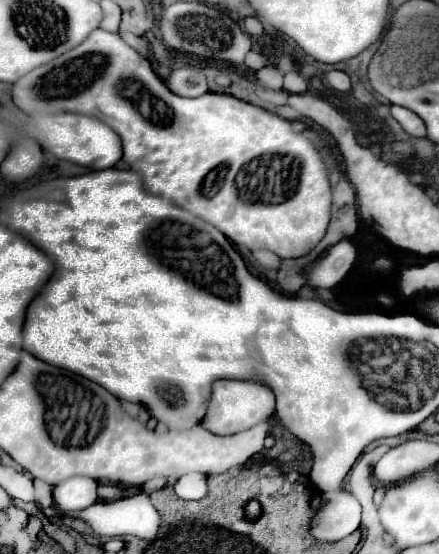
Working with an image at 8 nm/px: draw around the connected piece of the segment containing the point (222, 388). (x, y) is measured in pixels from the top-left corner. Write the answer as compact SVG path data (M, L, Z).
M217 380L213 384L209 410L201 424L213 434L227 436L227 434L237 434L241 430L247 430L263 422L263 418L271 418L273 412L275 412L275 396L265 384L245 382L245 380Z

